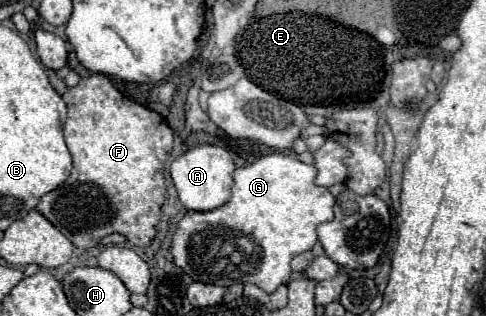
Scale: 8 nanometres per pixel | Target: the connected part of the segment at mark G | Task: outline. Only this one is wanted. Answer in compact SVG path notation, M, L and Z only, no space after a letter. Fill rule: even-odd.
M282 152L236 168L232 198L224 206L212 212L188 212L180 220L172 242L176 264L198 282L218 286L252 282L264 292L274 292L290 280L290 260L318 242L316 226L334 218L336 198L314 182L316 174L314 166Z

